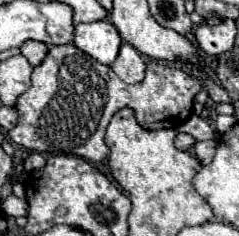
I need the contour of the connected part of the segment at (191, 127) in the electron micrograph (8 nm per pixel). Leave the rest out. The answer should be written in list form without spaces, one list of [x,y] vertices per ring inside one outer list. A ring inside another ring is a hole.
[[[192,114],[184,124],[176,128],[177,132],[184,132],[194,136],[196,141],[219,141],[220,135],[200,116]]]

